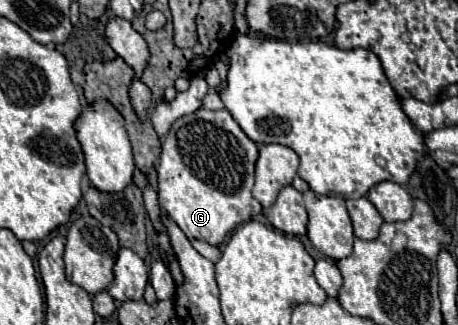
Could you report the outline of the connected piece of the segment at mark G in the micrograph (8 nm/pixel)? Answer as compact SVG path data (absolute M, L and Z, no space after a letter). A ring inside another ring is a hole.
M198 109L188 117L180 117L162 143L158 165L160 207L188 239L220 245L236 225L262 211L262 205L252 197L256 159L258 145L226 109Z

